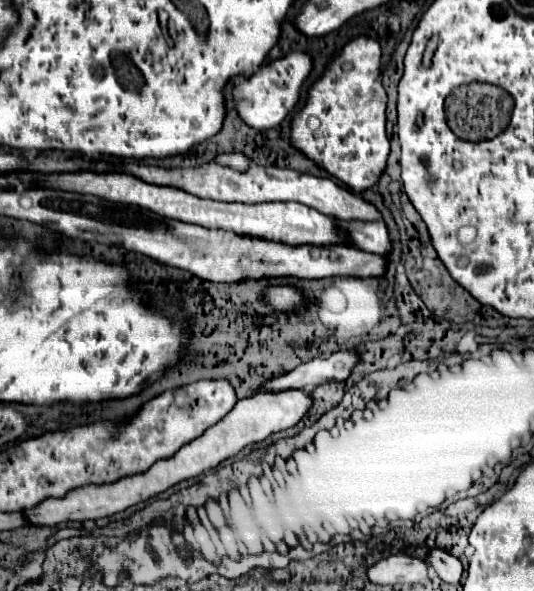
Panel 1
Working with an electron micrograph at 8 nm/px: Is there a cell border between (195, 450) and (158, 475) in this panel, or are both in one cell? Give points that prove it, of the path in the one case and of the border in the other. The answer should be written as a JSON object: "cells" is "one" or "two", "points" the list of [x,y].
{"cells":"one","points":[[179,470]]}

